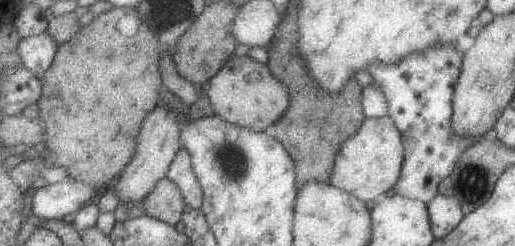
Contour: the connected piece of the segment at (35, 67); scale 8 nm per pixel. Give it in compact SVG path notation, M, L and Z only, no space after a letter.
M48 31L40 36L24 38L19 49L25 67L40 77L46 77L49 70L56 65L61 47L55 36Z

